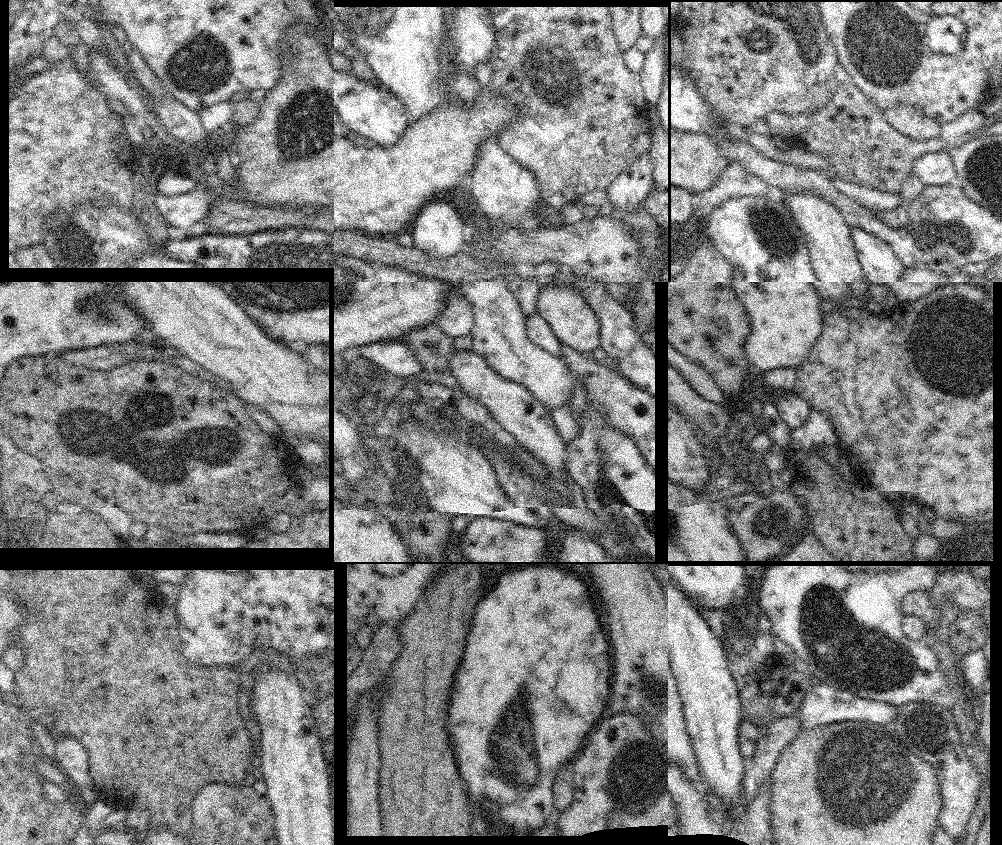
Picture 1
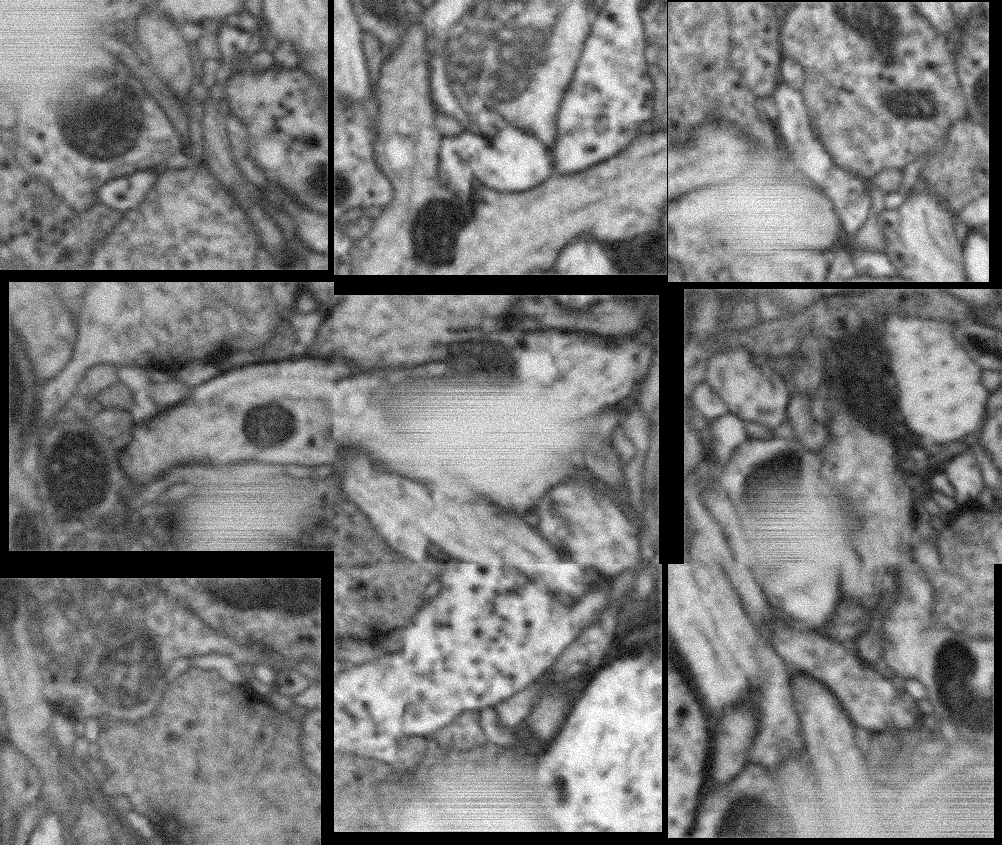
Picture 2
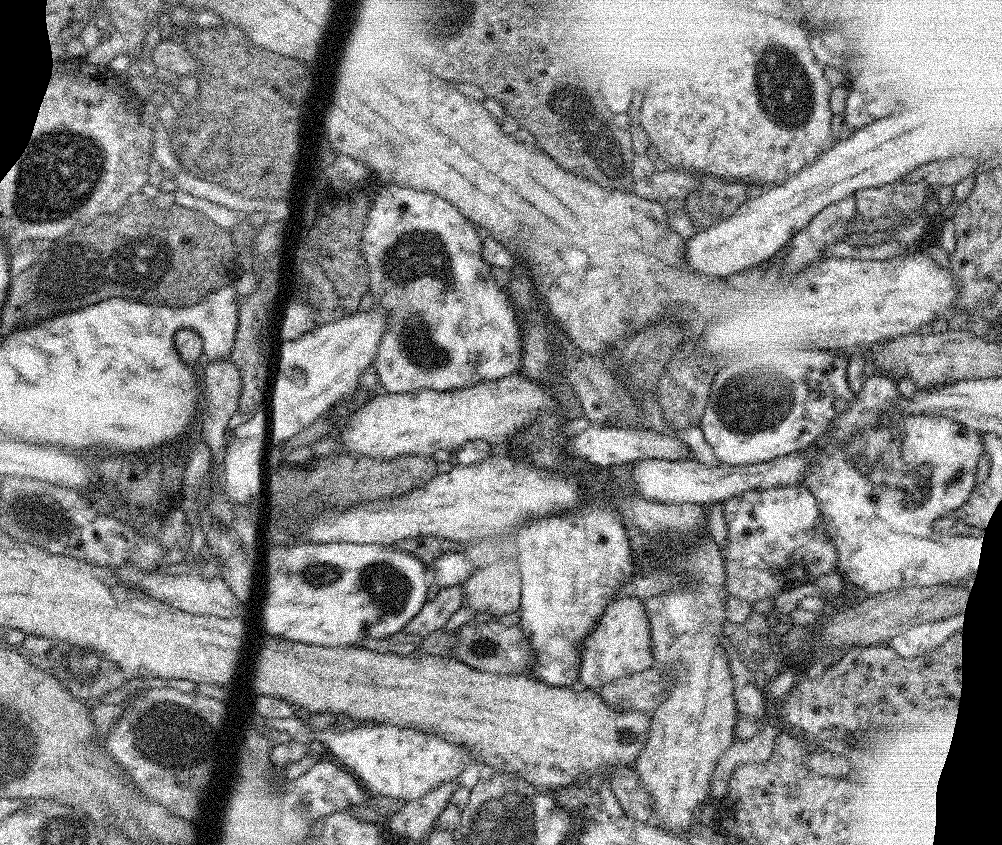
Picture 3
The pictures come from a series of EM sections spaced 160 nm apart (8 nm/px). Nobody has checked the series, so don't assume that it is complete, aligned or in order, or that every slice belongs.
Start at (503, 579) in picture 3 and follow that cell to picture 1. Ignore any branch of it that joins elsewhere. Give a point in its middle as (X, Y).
(569, 313)

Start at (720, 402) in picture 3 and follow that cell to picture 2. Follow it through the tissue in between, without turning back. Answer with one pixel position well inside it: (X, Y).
(506, 159)

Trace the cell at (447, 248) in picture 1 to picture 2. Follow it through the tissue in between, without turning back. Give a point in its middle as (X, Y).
(584, 263)

